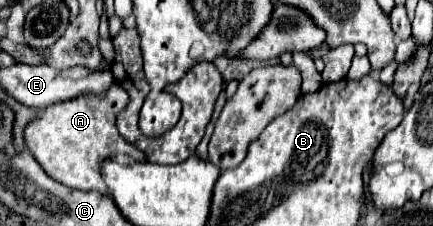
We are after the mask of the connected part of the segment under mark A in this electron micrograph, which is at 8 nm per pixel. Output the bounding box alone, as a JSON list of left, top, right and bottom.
[25,85,145,193]

